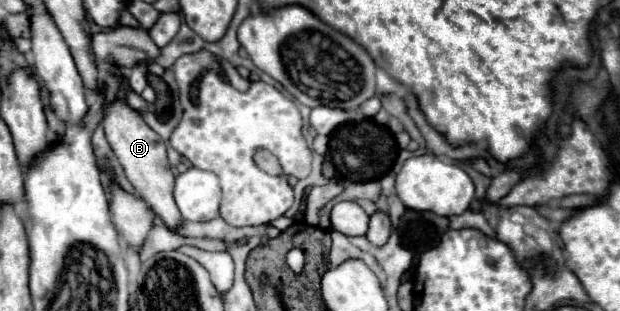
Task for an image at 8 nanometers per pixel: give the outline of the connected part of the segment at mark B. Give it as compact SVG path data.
M115 98L113 102L109 102L105 106L101 126L105 128L107 142L113 150L113 154L117 156L119 164L123 166L125 176L133 184L133 188L147 200L147 204L151 204L151 208L155 208L155 214L159 218L163 218L163 222L167 226L177 226L181 222L181 214L179 214L175 200L173 200L173 180L175 180L175 176L171 174L171 166L167 162L167 152L165 152L165 142L161 140L161 136L155 134L145 124L141 114L137 110L133 110L121 98Z

